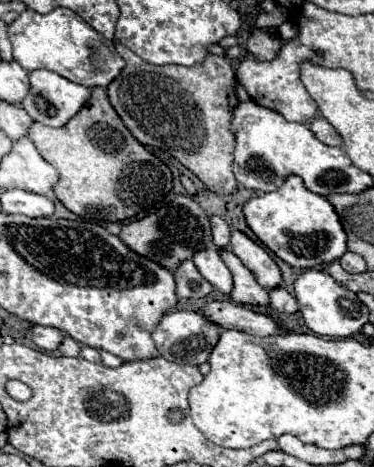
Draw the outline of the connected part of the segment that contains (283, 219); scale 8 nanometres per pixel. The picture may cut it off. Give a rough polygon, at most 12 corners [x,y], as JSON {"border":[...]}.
{"border":[[298,175],[250,199],[254,235],[292,267],[346,253],[332,203]]}

